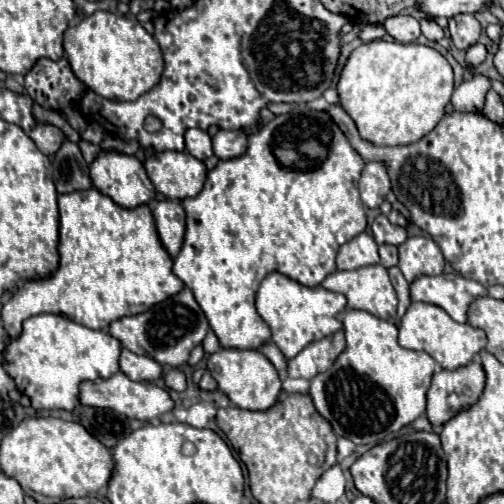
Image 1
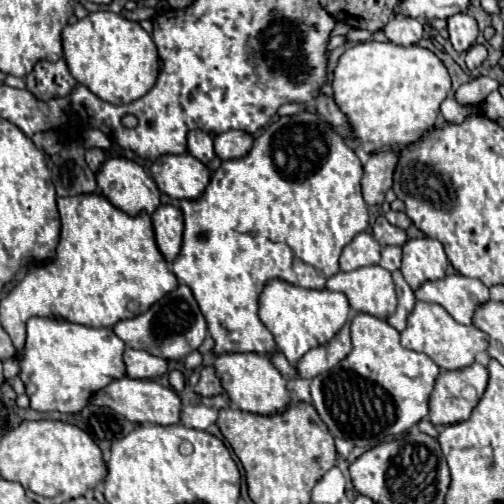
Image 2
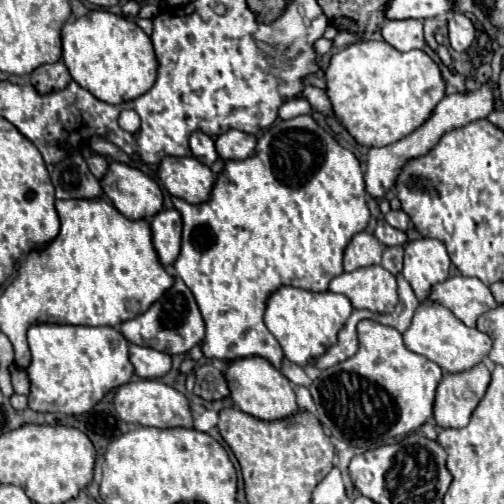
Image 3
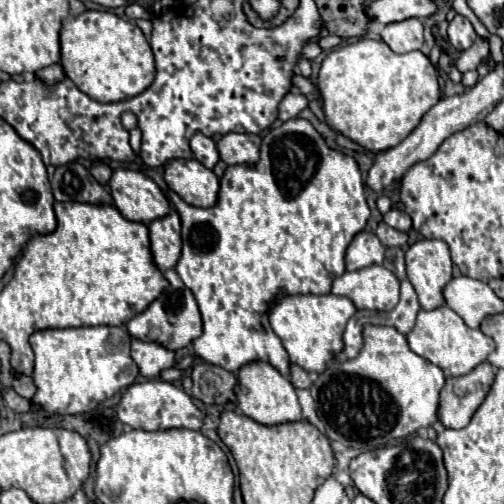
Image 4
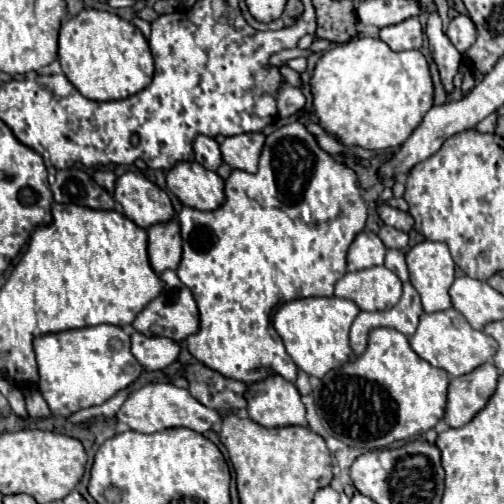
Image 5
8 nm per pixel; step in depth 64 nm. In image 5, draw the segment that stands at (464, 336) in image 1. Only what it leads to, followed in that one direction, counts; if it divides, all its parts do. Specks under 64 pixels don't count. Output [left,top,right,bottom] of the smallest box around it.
[410,308,498,378]

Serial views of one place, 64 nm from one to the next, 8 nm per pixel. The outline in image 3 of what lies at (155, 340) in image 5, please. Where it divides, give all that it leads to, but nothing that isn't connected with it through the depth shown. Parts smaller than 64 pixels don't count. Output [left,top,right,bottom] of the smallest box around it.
[130,344,172,378]

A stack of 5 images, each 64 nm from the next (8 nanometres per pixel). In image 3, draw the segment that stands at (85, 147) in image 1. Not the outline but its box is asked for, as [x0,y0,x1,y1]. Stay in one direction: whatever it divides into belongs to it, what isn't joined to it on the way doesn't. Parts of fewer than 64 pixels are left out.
[88,154,108,180]

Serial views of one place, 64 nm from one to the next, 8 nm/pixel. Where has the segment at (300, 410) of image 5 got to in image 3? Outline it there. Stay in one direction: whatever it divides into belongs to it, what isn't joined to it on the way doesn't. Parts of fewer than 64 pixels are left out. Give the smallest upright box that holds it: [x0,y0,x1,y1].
[224,356,298,420]

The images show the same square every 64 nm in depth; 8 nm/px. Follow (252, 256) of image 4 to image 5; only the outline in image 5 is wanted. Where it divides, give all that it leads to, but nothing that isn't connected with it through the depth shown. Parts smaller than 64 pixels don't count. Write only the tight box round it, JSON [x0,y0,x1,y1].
[178,122,366,382]

